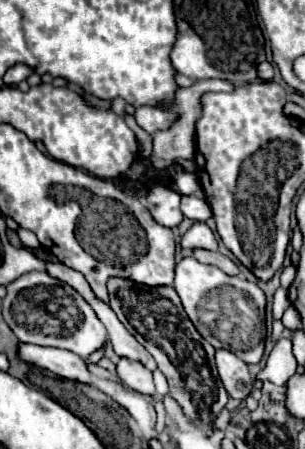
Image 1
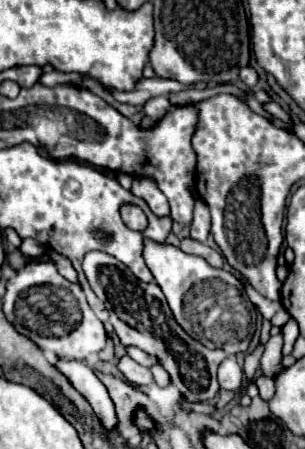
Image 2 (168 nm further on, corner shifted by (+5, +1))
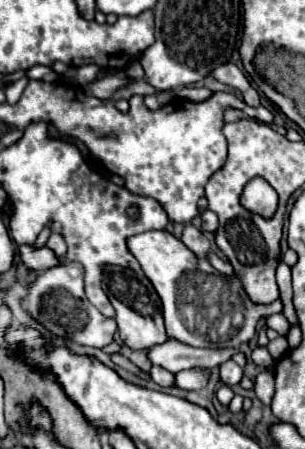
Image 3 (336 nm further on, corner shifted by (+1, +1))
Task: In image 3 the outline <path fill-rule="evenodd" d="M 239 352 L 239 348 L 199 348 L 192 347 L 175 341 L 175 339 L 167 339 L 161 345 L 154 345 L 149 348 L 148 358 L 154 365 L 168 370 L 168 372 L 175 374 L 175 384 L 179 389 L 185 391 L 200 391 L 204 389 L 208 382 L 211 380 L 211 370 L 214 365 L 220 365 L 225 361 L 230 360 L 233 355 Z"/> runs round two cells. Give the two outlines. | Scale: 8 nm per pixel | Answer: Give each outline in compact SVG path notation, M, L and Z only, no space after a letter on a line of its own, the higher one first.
M167 339L161 345L154 345L149 348L148 358L154 365L178 374L179 371L193 368L210 368L230 360L233 355L239 352L239 348L199 348L192 347Z
M193 368L175 374L175 384L185 391L200 391L211 380L210 368Z

